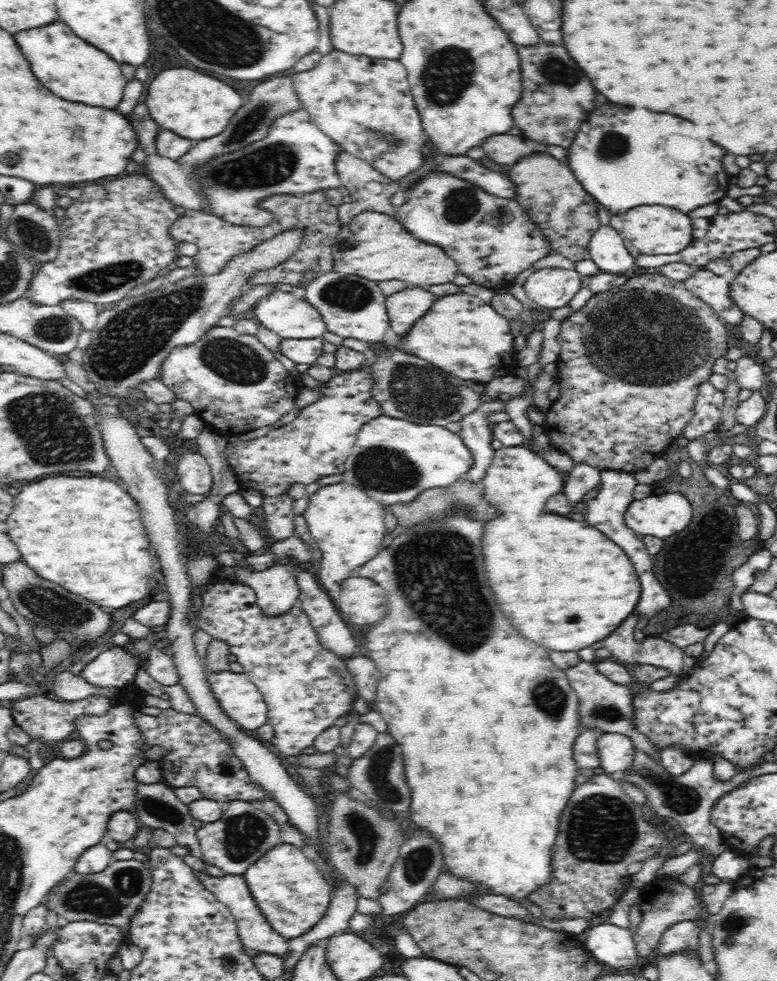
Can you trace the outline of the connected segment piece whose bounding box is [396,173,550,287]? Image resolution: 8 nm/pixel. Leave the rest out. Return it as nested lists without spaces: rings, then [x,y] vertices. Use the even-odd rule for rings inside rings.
[[[432,173],[419,180],[417,187],[410,189],[410,198],[397,209],[397,220],[416,240],[446,251],[456,261],[458,272],[471,278],[475,284],[488,287],[506,285],[537,260],[550,254],[546,239],[526,219],[514,199],[490,194],[475,184],[446,173]]]

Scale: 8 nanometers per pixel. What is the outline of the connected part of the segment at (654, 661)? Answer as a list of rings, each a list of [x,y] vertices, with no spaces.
[[[636,614],[630,616],[630,620],[626,620],[626,624],[622,624],[622,628],[614,632],[614,636],[604,640],[604,646],[610,650],[610,654],[625,666],[652,665],[666,669],[668,674],[679,677],[684,664],[683,649],[655,636],[648,636],[642,642],[634,640],[632,636],[632,626],[636,624],[634,618]]]

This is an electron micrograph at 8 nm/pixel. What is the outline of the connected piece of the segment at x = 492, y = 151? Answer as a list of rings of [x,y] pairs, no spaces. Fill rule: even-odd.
[[[510,134],[489,138],[481,146],[486,150],[486,154],[498,164],[514,164],[522,156],[530,154],[526,140],[522,136],[510,136]]]

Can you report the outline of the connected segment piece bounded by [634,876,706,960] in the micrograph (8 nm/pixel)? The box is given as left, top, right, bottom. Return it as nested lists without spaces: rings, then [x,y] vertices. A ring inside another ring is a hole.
[[[672,876],[656,878],[646,884],[640,892],[637,904],[640,906],[642,920],[636,927],[634,935],[638,953],[641,954],[643,960],[653,953],[664,931],[668,931],[670,927],[684,921],[703,922],[706,914],[705,904],[700,902],[700,898],[696,896],[696,888],[690,888]]]

